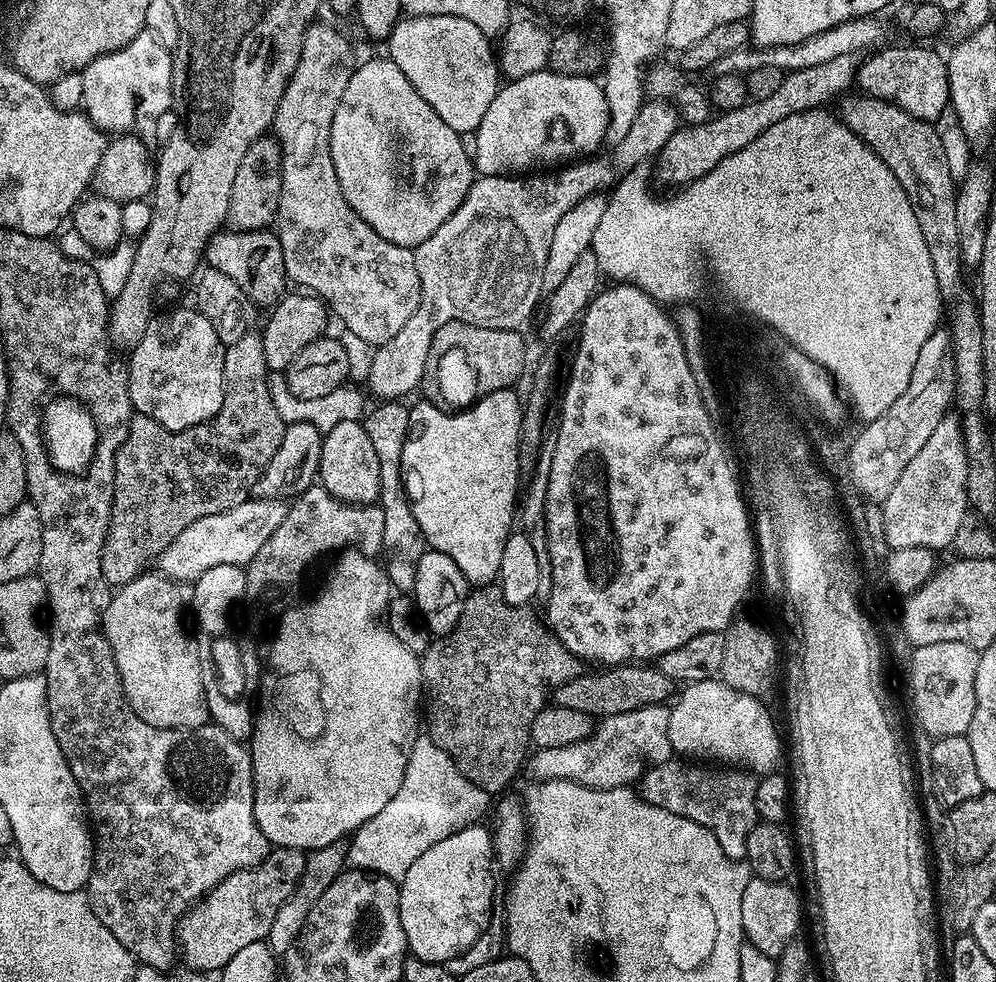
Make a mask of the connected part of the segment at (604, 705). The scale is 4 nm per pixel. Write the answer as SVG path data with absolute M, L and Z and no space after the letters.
M613 665L605 670L592 670L589 676L581 674L574 677L573 680L556 689L554 700L556 704L561 704L567 709L580 710L593 718L603 718L614 714L629 713L630 710L642 709L648 705L667 703L667 699L673 694L674 690L676 690L675 681L667 678L666 674L662 674L659 667L655 665Z

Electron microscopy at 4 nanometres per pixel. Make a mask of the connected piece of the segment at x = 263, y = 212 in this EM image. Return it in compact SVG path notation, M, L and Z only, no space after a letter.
M265 134L246 150L246 158L238 166L234 186L230 190L230 210L227 223L238 232L258 232L267 229L278 214L282 194L282 153L275 135Z

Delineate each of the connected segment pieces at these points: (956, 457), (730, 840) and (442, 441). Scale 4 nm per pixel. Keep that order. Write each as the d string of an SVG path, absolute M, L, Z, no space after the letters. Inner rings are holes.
M954 414L944 416L930 439L914 454L913 461L902 470L902 475L890 494L882 502L885 538L889 549L920 548L938 552L940 548L949 549L958 534L959 523L968 514L968 455L965 453L964 433L961 419Z
M673 758L644 773L642 795L654 806L706 826L716 835L727 856L732 860L744 860L746 838L758 823L754 806L756 782L757 777L749 771L733 770L727 766L705 766L700 762Z
M515 387L494 390L476 401L471 408L463 410L445 410L436 408L427 402L420 402L417 408L413 407L411 409L410 430L406 438L406 446L402 446L402 482L408 495L410 510L414 510L414 519L418 522L418 526L422 526L425 545L431 551L441 552L446 554L446 558L451 558L454 566L458 566L458 570L462 570L462 574L468 579L469 585L472 586L491 584L499 577L500 567L502 566L502 550L506 546L508 537L514 531L514 517L518 512L518 493L522 488L522 480L520 484L520 448L522 449L525 409L522 396L520 400L520 396L516 391Z

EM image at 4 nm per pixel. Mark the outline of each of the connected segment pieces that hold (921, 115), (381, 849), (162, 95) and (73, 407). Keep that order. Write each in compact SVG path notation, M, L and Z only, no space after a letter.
M912 44L906 45L905 48L881 47L865 55L856 71L855 87L863 95L885 100L906 110L906 114L914 114L914 118L936 122L939 121L939 116L944 111L947 113L950 108L946 60L943 55L940 57L928 48L930 46Z
M421 734L410 750L410 762L406 764L406 778L398 786L398 794L386 802L386 807L374 814L352 833L346 846L346 860L353 869L362 872L376 872L397 882L404 879L406 870L442 838L450 838L458 830L470 824L481 823L488 808L490 793L474 786L460 773L458 766L432 741L432 737Z
M142 31L129 44L116 52L107 52L88 63L82 69L83 111L105 134L135 134L141 138L156 128L156 123L163 118L174 104L172 94L172 57L173 53L150 31Z
M52 390L52 396L44 398L38 406L38 438L42 452L46 456L48 468L64 480L88 480L92 478L92 468L98 460L102 446L102 422L100 418L110 418L100 414L102 410L86 396Z

